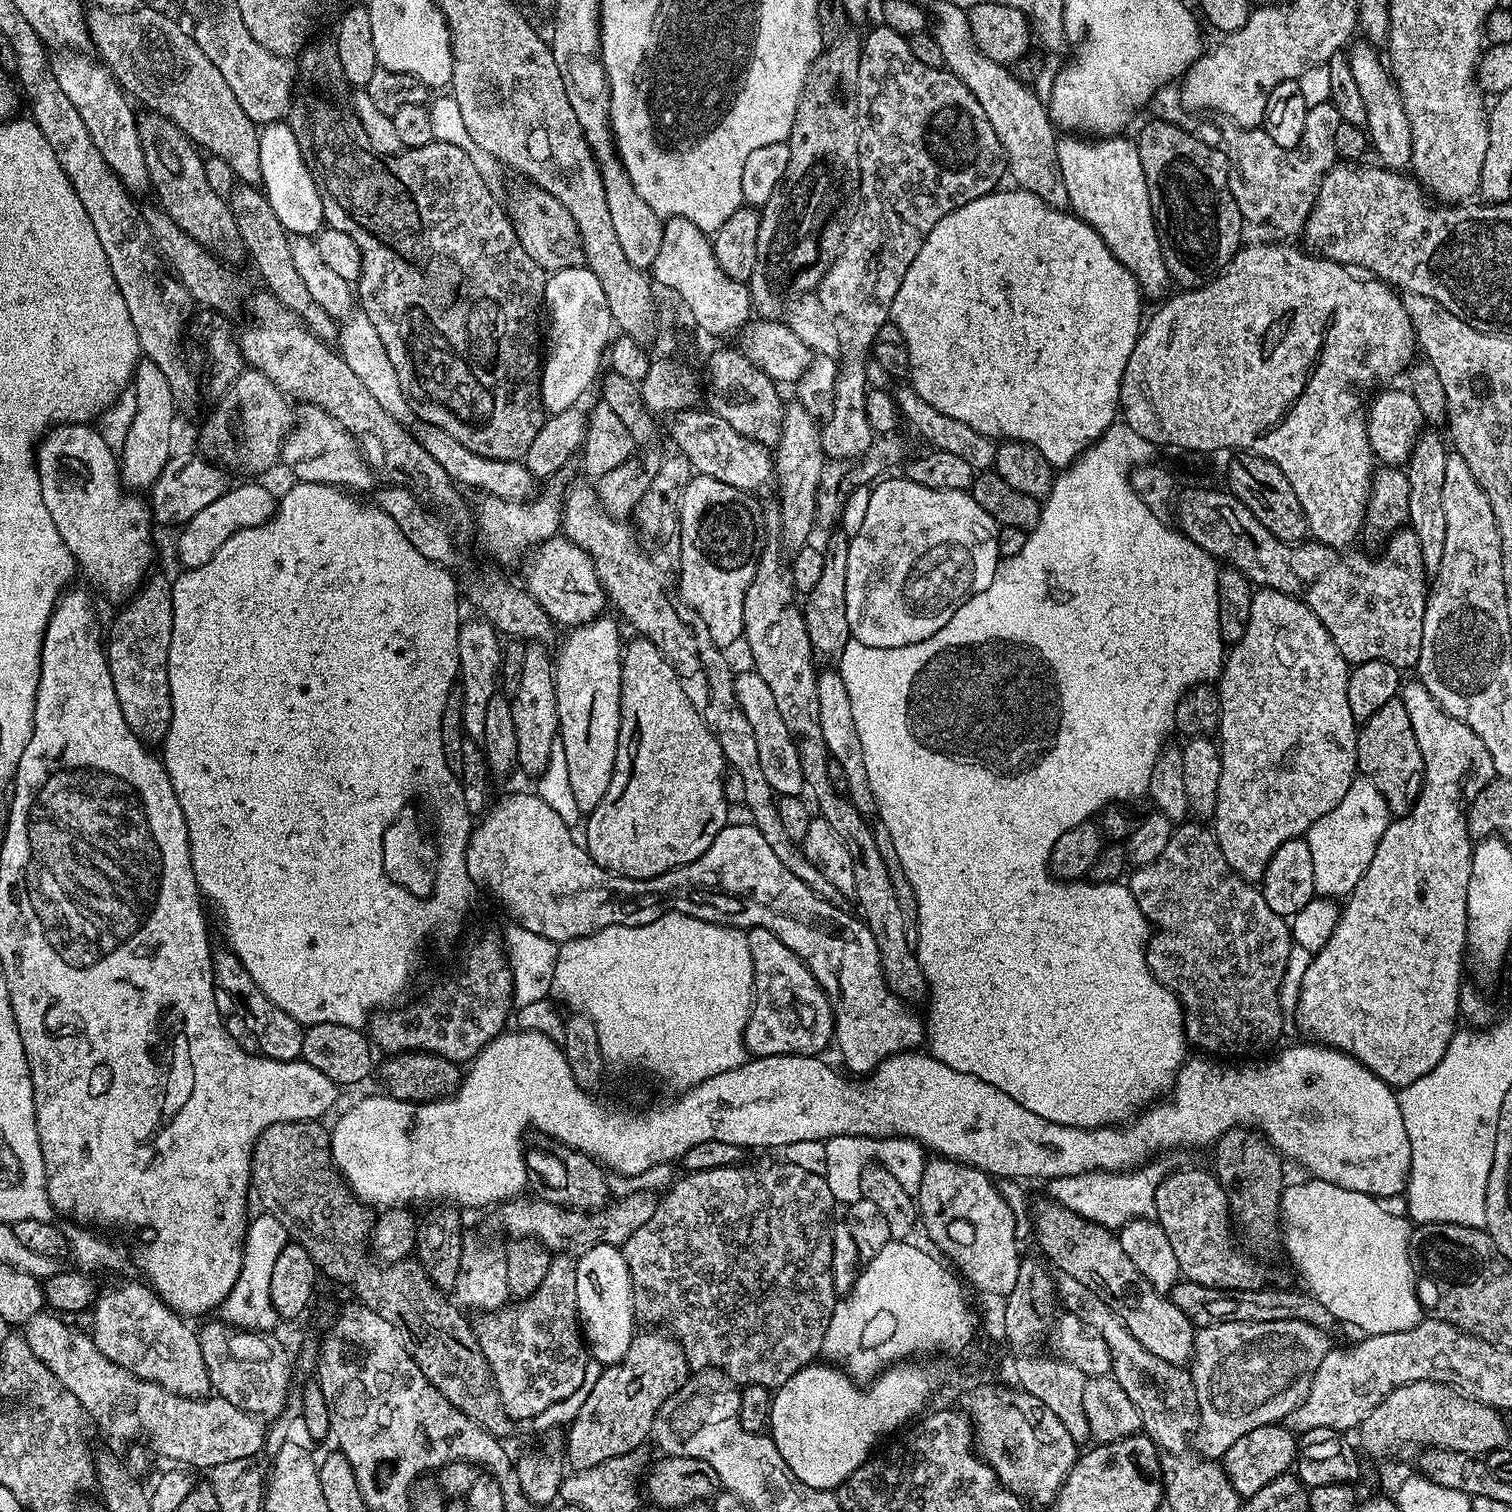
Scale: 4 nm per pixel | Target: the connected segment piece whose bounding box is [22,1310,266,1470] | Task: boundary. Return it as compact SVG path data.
M41 1310L23 1324L23 1338L30 1350L34 1350L37 1358L50 1370L50 1374L54 1374L54 1378L58 1378L58 1382L62 1382L62 1386L66 1386L66 1390L70 1390L70 1394L74 1394L74 1398L82 1402L89 1419L106 1435L113 1436L116 1440L132 1440L135 1436L145 1436L166 1459L172 1460L168 1462L175 1462L192 1470L210 1470L218 1466L218 1462L230 1462L234 1458L256 1458L261 1455L260 1451L265 1451L265 1417L255 1416L254 1413L242 1410L215 1394L207 1398L179 1396L154 1382L138 1378L110 1362L110 1358L106 1358L106 1354L98 1350L87 1331L79 1332L64 1320L67 1319L51 1311Z

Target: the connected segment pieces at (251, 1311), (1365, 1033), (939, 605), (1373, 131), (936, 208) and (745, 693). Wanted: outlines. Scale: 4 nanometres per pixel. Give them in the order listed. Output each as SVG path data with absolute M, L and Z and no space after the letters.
M261 1211L259 1215L251 1217L248 1232L244 1236L242 1270L238 1270L238 1282L234 1282L234 1290L230 1290L230 1294L226 1294L226 1298L220 1303L218 1316L225 1324L236 1330L271 1333L275 1329L272 1327L278 1324L278 1317L270 1302L270 1277L274 1274L274 1262L278 1262L278 1254L282 1254L282 1250L290 1243L290 1237L279 1218L266 1211Z
M1412 678L1412 681L1405 683L1401 687L1398 693L1399 700L1406 706L1406 714L1410 714L1410 722L1414 726L1414 738L1418 738L1418 746L1422 750L1422 758L1424 759L1424 789L1420 791L1420 796L1416 800L1416 805L1412 808L1412 811L1407 816L1402 816L1393 819L1388 825L1386 834L1382 834L1382 842L1378 842L1378 850L1374 850L1374 862L1370 862L1370 866L1366 870L1366 874L1362 874L1362 878L1358 882L1358 886L1354 886L1354 890L1346 897L1343 901L1342 907L1340 908L1340 920L1334 926L1334 934L1330 934L1330 938L1326 942L1326 946L1322 946L1322 950L1315 953L1312 957L1312 961L1309 964L1309 969L1306 970L1305 977L1302 978L1301 990L1299 999L1295 1001L1294 1007L1296 1007L1296 1016L1300 1019L1300 1024L1309 1032L1313 1041L1319 1042L1325 1046L1331 1046L1333 1048L1341 1049L1353 1056L1360 1061L1361 1065L1365 1068L1369 1068L1374 1075L1378 1078L1382 1078L1386 1084L1391 1084L1393 1089L1399 1090L1405 1088L1410 1082L1418 1082L1418 1078L1422 1078L1426 1074L1430 1074L1430 1070L1434 1070L1434 1066L1438 1066L1438 1062L1442 1062L1442 1054L1446 1054L1446 1046L1450 1046L1452 1041L1452 1035L1458 1031L1458 1013L1460 1010L1460 989L1462 987L1462 981L1460 981L1460 971L1464 968L1464 956L1466 960L1466 949L1468 946L1468 923L1466 922L1466 886L1470 886L1470 866L1472 865L1472 849L1474 847L1474 841L1471 836L1468 835L1468 806L1471 804L1472 799L1483 790L1483 788L1490 783L1496 776L1494 770L1494 762L1490 762L1490 750L1486 750L1486 746L1482 746L1482 738L1478 738L1478 734L1474 734L1474 730L1470 730L1465 726L1458 718L1454 718L1450 714L1446 714L1438 706L1438 702L1434 699L1431 694L1426 690L1426 686L1421 684L1419 679Z
M884 478L871 489L870 506L858 534L848 540L846 558L846 622L851 639L875 648L897 648L922 642L950 618L974 594L990 586L996 565L1002 557L998 550L998 525L968 492L930 490L906 478Z
M1363 38L1357 40L1347 49L1346 55L1350 62L1350 70L1354 73L1354 82L1358 85L1362 103L1366 105L1366 131L1371 147L1380 155L1379 163L1383 167L1389 170L1407 169L1412 163L1412 135L1400 89L1396 87L1381 55L1379 58L1376 54L1377 49Z
M877 26L869 36L865 35L860 46L858 86L856 87L856 137L858 138L858 170L860 171L858 196L860 192L860 201L856 204L856 213L853 216L851 213L850 219L847 221L844 245L841 246L836 260L826 270L818 289L818 306L825 311L828 320L834 324L840 347L839 372L834 382L833 396L830 401L832 413L829 414L828 421L823 421L820 429L820 441L824 447L825 457L828 458L859 458L874 442L872 427L870 422L866 422L866 394L869 389L866 378L866 360L869 359L872 343L878 330L883 324L889 323L894 296L898 294L898 286L902 286L902 278L906 278L906 270L910 270L910 262L914 262L918 250L922 250L922 242L926 242L926 234L930 234L930 230L934 230L934 226L938 226L938 222L942 222L942 218L946 218L946 214L958 210L958 206L966 206L966 202L974 202L974 198L982 198L988 192L997 191L999 184L996 183L1002 178L1005 179L1006 176L1003 144L998 140L994 127L986 118L986 113L978 104L974 94L950 71L944 68L925 66L923 62L918 62L918 58L914 58L914 54L910 54L910 46L905 36L883 26Z
M755 670L747 671L735 673L734 690L742 714L746 714L746 719L754 729L754 738L758 738L758 762L762 762L762 770L766 774L766 779L770 781L770 786L776 791L777 797L800 796L806 785L800 755L796 753L796 747L790 738L790 730L786 730L786 722L782 722L782 717L778 714L778 706L774 703L774 694L770 686L766 686L766 682Z

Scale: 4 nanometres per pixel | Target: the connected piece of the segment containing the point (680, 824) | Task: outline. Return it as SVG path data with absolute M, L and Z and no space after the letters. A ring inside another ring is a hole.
M643 638L627 641L620 657L620 729L618 754L610 790L594 811L587 813L582 843L590 858L607 872L635 880L652 880L694 862L730 822L730 806L722 794L726 761L722 746L694 710L669 660Z

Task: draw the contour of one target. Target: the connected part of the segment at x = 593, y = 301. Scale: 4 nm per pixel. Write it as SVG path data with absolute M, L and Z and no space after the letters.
M587 266L567 268L551 273L544 282L544 308L546 309L546 336L552 341L547 341L546 355L542 360L540 373L540 403L545 413L561 412L567 408L577 407L581 403L580 395L597 383L601 375L600 360L605 359L606 349L614 336L614 325L610 306L606 306L606 293L594 278L592 271Z

